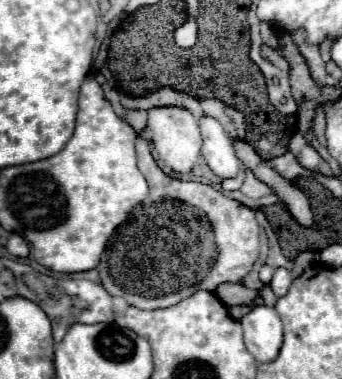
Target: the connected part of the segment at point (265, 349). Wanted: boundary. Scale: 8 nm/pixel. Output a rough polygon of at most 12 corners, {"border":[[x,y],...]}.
{"border":[[253,306],[241,318],[255,360],[275,360],[283,324],[275,308]]}

